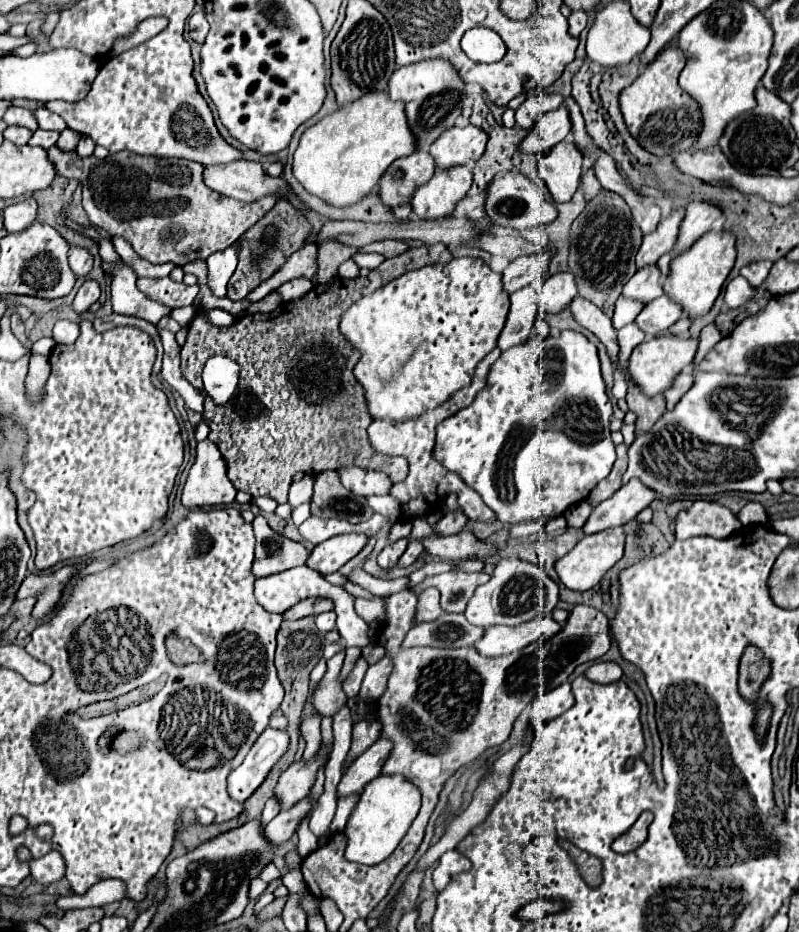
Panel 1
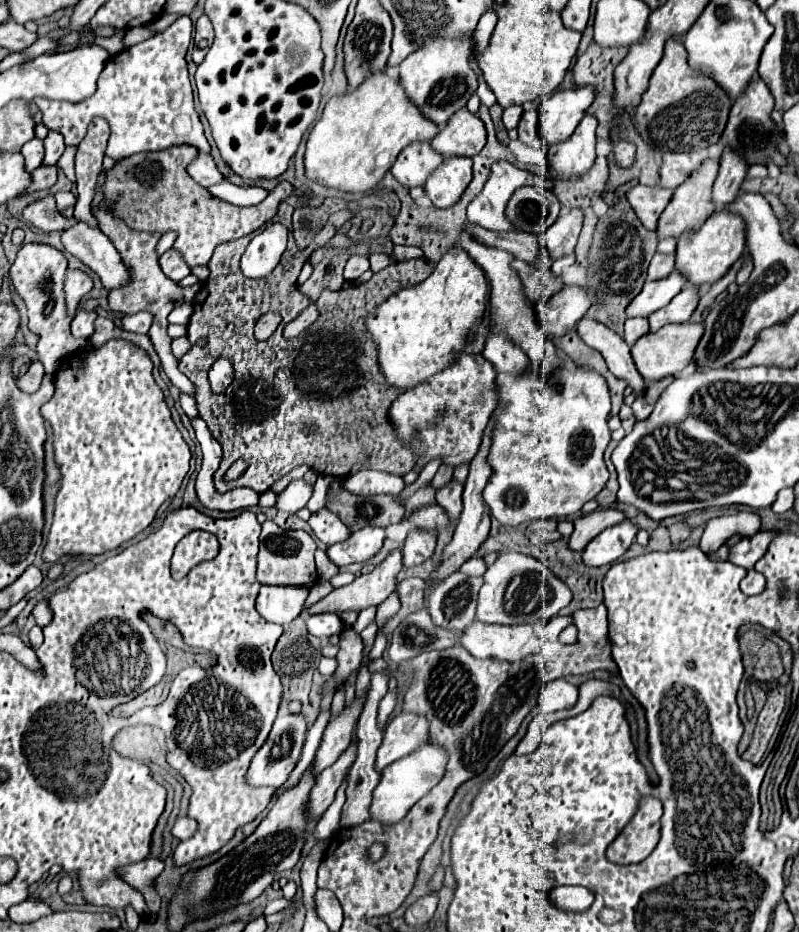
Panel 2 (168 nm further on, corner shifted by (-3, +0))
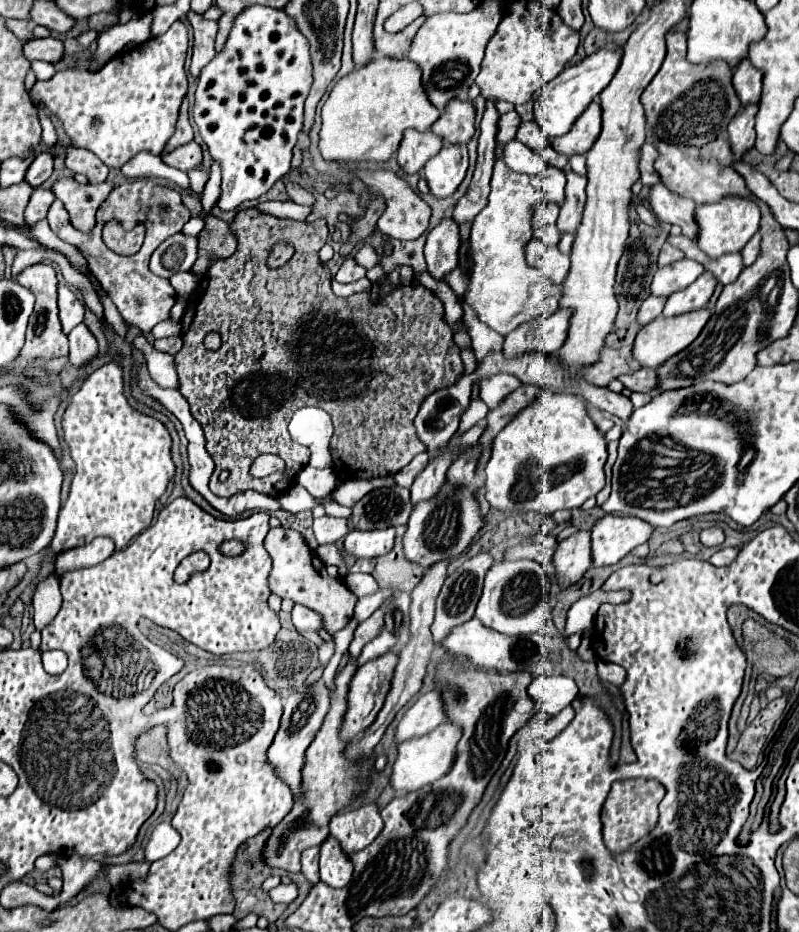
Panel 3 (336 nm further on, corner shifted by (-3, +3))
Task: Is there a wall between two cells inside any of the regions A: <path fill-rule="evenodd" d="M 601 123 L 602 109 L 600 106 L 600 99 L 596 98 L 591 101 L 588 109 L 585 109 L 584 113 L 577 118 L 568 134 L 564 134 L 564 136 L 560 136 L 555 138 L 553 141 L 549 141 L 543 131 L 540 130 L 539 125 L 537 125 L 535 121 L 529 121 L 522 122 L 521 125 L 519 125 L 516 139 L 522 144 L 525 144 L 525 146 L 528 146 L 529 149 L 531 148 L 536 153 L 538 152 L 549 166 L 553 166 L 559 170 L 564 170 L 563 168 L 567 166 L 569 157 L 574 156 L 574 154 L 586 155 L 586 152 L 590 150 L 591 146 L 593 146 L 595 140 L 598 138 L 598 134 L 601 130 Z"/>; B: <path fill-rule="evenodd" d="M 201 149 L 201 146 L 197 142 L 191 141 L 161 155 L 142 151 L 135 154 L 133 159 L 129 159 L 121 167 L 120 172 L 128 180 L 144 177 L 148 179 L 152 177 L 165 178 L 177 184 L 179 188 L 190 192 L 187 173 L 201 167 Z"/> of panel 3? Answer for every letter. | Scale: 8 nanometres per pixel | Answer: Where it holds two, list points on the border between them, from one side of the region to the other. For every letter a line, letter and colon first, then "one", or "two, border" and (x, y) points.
A: two, border (550, 141), (550, 145), (558, 153), (568, 157)
B: two, border (160, 155), (160, 158), (169, 166), (181, 169), (186, 173)

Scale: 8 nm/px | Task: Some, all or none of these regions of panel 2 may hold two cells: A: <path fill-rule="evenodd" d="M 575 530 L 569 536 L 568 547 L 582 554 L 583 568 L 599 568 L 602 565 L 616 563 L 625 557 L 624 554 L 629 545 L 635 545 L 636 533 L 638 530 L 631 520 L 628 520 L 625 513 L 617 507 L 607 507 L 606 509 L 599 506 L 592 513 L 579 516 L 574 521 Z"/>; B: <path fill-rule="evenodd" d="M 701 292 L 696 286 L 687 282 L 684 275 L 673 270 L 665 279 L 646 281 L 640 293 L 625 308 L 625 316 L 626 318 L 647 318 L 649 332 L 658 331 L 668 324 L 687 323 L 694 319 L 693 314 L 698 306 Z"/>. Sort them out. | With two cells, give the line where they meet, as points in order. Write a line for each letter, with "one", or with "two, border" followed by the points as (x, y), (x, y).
A: two, border (627, 520), (622, 520), (604, 528), (581, 552)
B: two, border (686, 281), (669, 302), (645, 317)

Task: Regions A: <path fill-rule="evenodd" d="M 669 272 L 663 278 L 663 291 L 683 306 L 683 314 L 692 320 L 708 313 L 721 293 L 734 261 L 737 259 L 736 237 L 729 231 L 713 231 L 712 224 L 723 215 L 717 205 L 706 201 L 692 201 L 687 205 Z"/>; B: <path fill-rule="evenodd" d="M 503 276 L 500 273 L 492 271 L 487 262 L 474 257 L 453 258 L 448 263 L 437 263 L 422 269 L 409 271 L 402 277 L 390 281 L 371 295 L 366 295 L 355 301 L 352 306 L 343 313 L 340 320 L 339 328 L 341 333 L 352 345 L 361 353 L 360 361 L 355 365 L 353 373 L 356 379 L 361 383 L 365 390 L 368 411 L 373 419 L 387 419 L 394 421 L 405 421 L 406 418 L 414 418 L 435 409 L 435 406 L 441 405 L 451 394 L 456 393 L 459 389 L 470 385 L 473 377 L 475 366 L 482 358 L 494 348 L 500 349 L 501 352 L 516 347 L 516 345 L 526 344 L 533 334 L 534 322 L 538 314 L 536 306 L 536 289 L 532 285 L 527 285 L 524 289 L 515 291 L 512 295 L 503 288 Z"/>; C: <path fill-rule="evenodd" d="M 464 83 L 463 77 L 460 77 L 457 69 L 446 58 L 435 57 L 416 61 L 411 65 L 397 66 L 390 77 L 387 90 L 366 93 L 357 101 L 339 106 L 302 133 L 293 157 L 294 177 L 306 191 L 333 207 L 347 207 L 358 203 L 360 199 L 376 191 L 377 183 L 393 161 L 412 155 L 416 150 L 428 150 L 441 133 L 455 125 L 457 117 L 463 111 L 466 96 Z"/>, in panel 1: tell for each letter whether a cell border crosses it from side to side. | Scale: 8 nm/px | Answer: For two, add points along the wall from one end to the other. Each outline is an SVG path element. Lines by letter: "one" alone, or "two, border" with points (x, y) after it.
A: two, border (711, 230), (705, 232), (690, 247), (677, 252), (673, 256)
B: two, border (509, 295), (508, 309), (495, 342), (496, 347)
C: two, border (387, 90), (391, 98), (404, 104), (406, 120), (415, 138), (417, 149)

